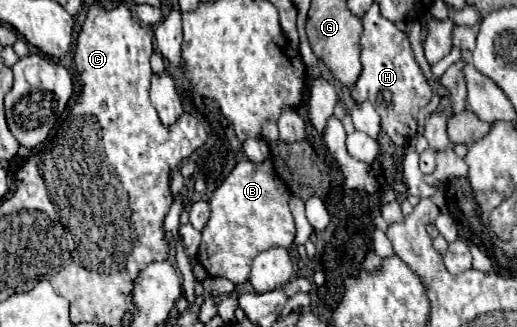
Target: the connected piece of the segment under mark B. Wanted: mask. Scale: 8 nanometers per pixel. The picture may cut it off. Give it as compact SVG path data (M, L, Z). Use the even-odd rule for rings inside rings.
M242 159L236 163L232 173L208 199L210 219L202 229L202 243L198 261L206 273L216 279L224 277L236 285L244 283L250 275L254 257L268 247L290 247L294 241L294 219L288 209L290 191L284 181L276 175L272 161L260 165Z

